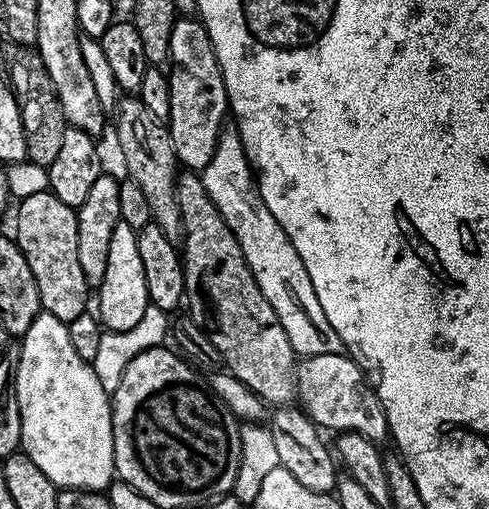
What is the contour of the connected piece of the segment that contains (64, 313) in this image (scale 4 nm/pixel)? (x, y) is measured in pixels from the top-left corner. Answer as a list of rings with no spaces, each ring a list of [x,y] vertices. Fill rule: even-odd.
[[[51,191],[38,195],[30,195],[19,202],[16,209],[16,246],[26,255],[26,263],[30,263],[30,271],[34,271],[34,283],[38,283],[40,308],[45,313],[54,315],[54,319],[65,323],[78,319],[90,305],[90,287],[86,283],[86,275],[82,275],[82,263],[78,263],[78,219],[73,206],[62,203]]]

